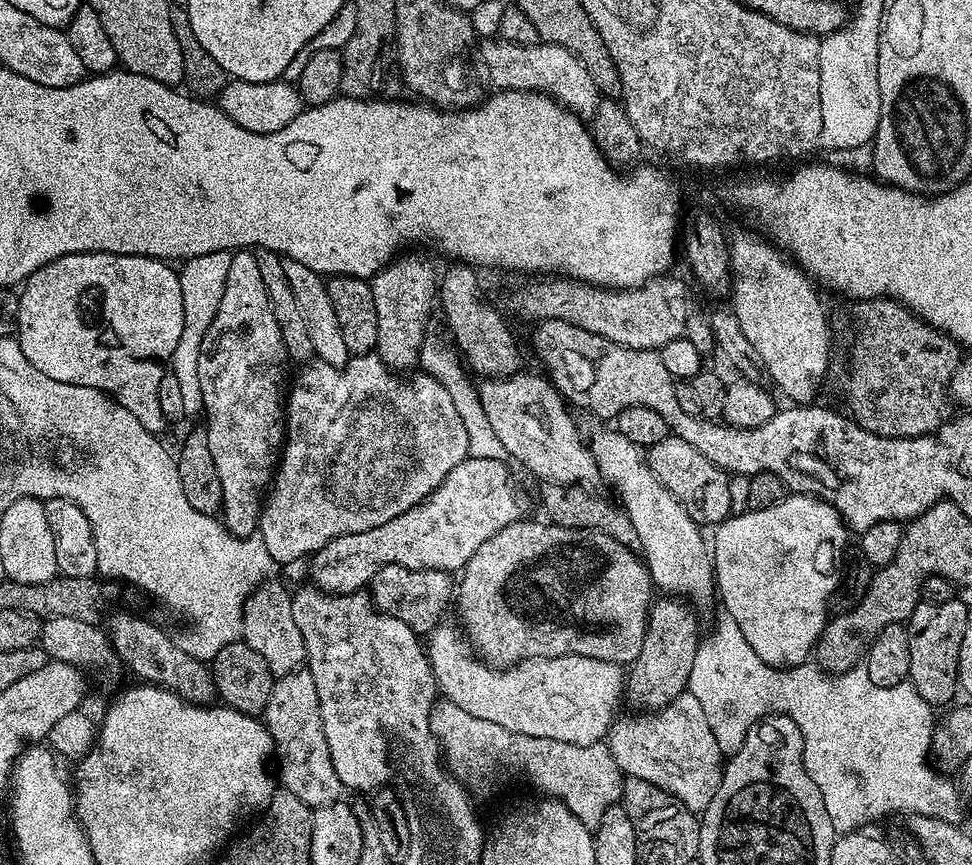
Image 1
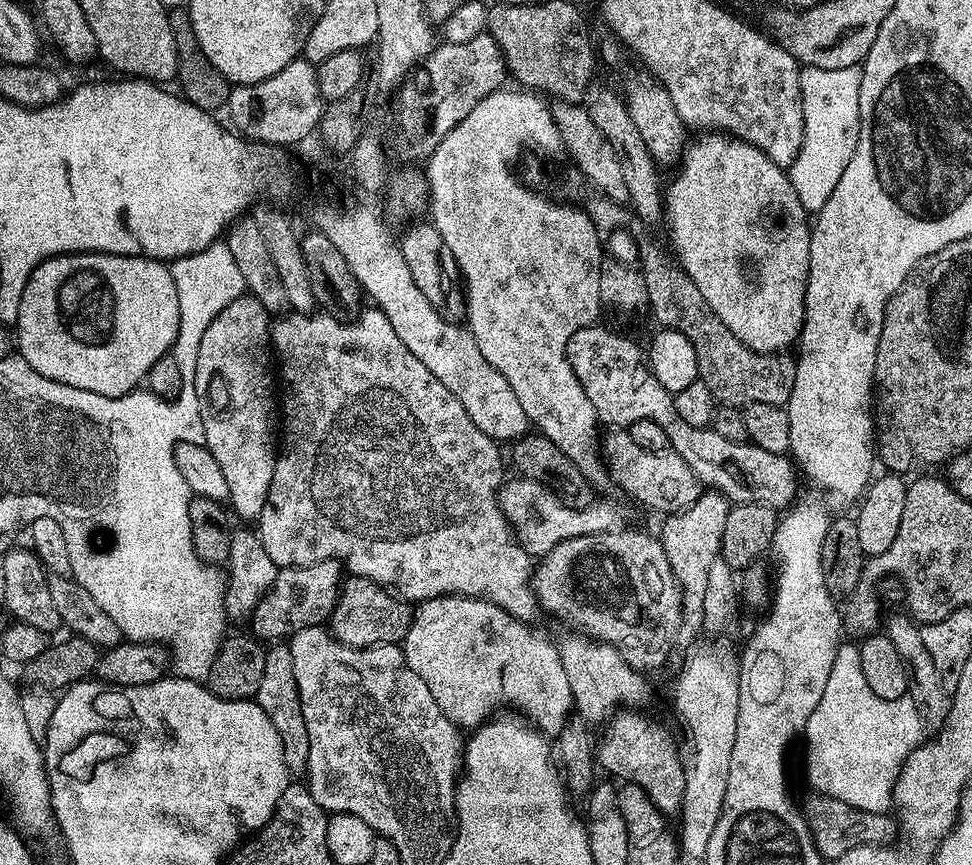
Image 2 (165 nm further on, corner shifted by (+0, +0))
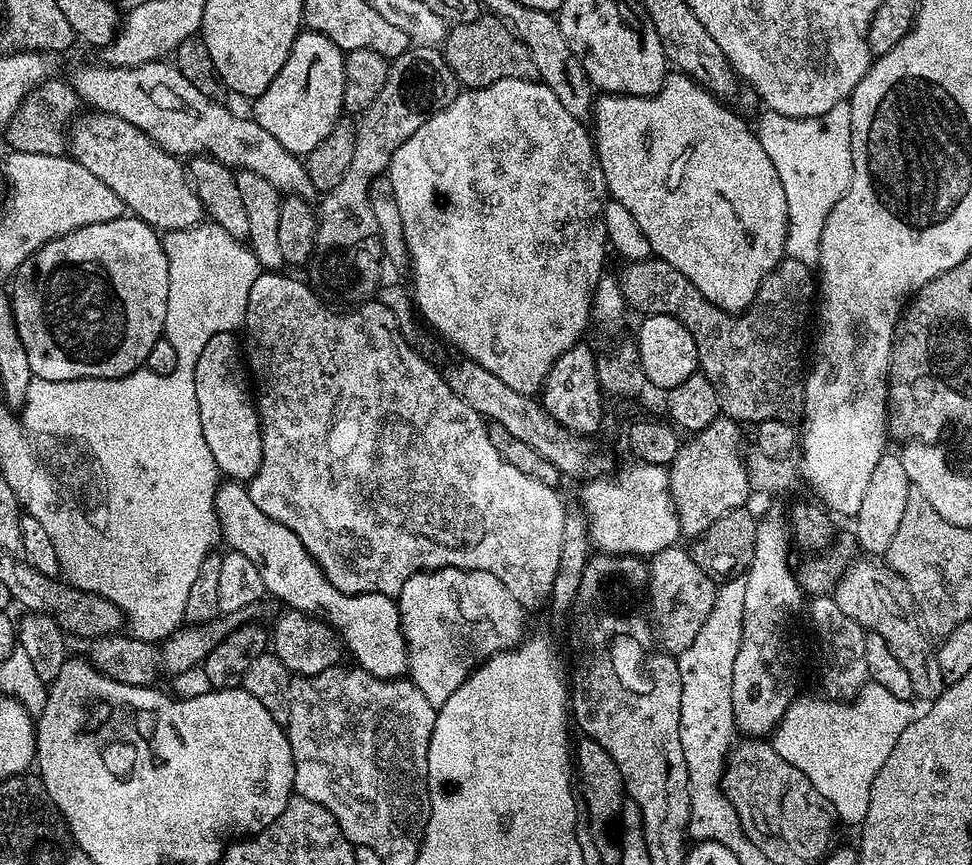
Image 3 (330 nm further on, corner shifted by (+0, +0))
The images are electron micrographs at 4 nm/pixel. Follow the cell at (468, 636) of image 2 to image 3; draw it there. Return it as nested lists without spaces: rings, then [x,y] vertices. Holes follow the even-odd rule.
[[[433,568],[416,572],[398,597],[400,625],[408,647],[408,671],[414,686],[437,709],[466,682],[473,668],[525,639],[523,604],[486,570]]]

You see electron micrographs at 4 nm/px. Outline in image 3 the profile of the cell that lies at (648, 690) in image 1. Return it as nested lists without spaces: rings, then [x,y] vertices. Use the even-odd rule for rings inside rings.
[[[721,414],[716,417],[714,422],[710,422],[710,426],[706,426],[706,430],[689,435],[681,443],[678,454],[672,459],[671,464],[667,465],[668,485],[678,514],[681,537],[700,536],[706,530],[710,530],[710,526],[714,526],[714,522],[718,522],[718,518],[722,518],[722,514],[730,514],[730,510],[745,507],[749,503],[747,500],[752,492],[752,487],[744,465],[746,447],[744,448],[743,431],[745,432],[745,429],[737,421]]]

